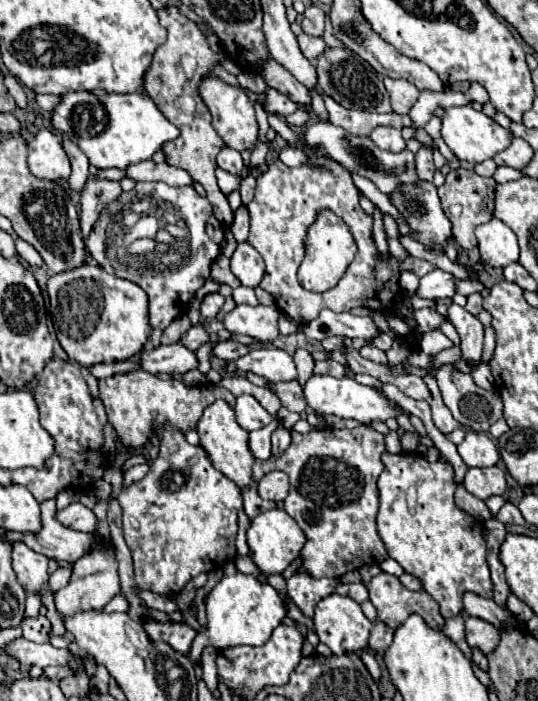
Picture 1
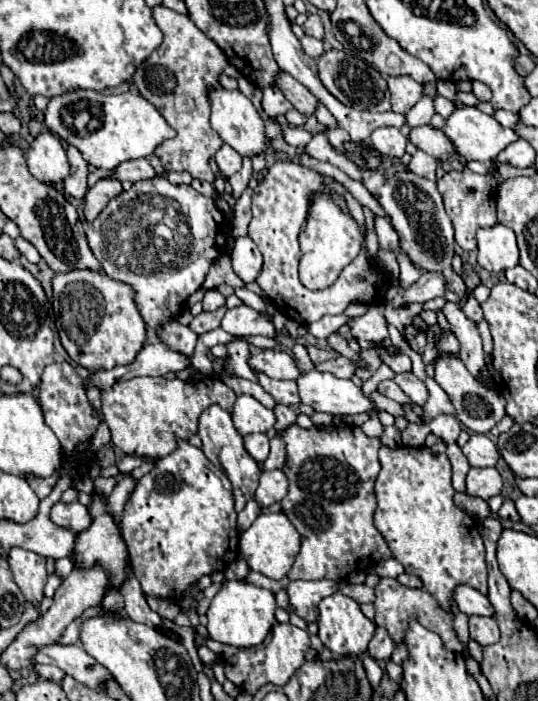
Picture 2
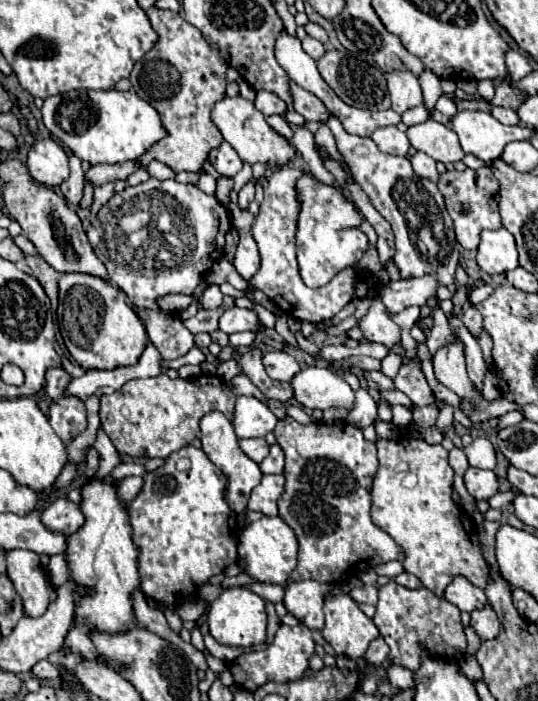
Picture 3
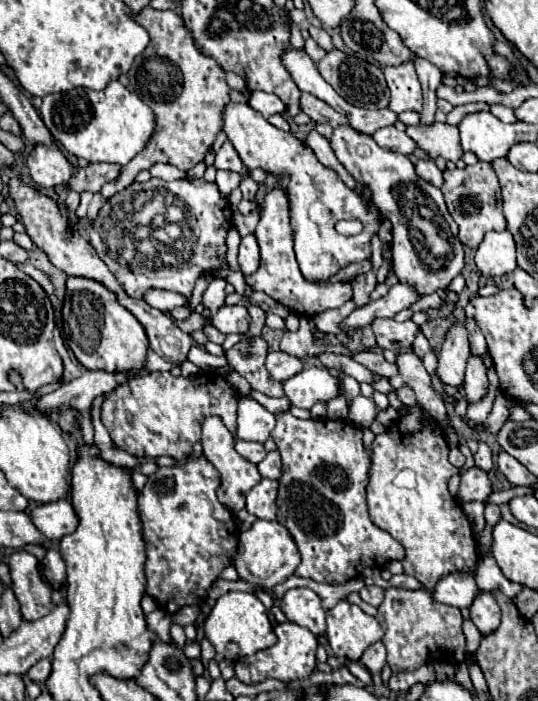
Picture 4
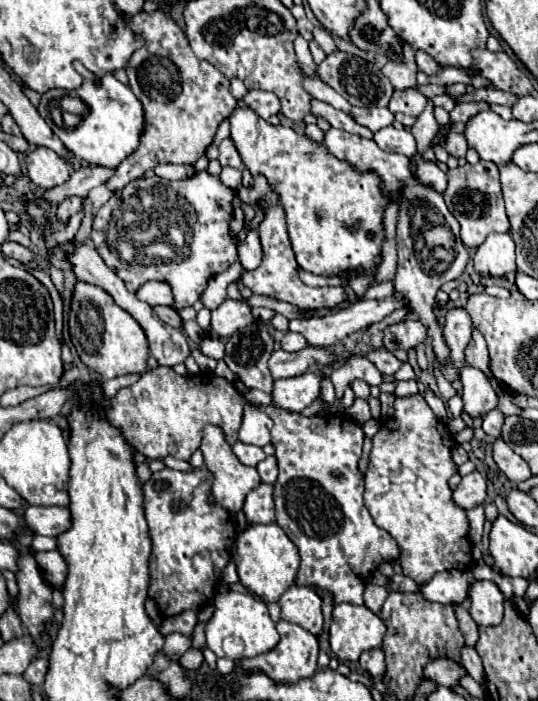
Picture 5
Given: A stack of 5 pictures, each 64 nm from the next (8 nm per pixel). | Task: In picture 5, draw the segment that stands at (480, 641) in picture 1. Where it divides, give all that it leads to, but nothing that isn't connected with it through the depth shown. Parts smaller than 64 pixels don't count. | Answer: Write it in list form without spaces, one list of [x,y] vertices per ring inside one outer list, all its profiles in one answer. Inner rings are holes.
[[[476,580],[470,590],[470,614],[480,626],[496,626],[502,622],[506,596],[490,580]]]

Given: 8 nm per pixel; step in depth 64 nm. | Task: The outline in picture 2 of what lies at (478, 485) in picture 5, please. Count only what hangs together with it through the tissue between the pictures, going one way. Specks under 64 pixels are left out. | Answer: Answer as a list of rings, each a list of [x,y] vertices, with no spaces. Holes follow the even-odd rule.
[[[470,468],[466,476],[466,492],[478,498],[492,498],[502,490],[502,478],[496,468]]]

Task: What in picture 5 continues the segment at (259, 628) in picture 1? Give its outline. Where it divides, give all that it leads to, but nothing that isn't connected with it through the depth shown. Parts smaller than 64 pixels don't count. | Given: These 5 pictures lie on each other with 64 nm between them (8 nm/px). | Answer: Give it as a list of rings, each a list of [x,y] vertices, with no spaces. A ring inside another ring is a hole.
[[[220,592],[214,598],[214,606],[216,606],[216,612],[210,618],[210,622],[206,624],[206,646],[216,656],[226,656],[224,650],[222,650],[222,640],[226,636],[242,638],[242,642],[244,642],[244,658],[264,654],[264,652],[272,650],[278,644],[280,634],[276,632],[276,626],[270,620],[270,614],[268,614],[268,606],[262,600],[258,600],[258,598],[250,596],[250,594],[240,594],[240,592]]]

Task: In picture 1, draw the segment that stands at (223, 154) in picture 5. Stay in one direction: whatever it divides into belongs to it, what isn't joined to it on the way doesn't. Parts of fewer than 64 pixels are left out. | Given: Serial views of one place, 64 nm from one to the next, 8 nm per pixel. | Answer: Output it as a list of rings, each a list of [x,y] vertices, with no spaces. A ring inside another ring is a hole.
[[[224,146],[224,148],[220,150],[220,154],[218,154],[218,158],[216,158],[216,164],[218,164],[222,170],[230,172],[230,174],[240,174],[240,170],[242,170],[242,166],[244,166],[240,152],[238,152],[238,150],[232,150],[232,148],[228,148],[228,146]]]

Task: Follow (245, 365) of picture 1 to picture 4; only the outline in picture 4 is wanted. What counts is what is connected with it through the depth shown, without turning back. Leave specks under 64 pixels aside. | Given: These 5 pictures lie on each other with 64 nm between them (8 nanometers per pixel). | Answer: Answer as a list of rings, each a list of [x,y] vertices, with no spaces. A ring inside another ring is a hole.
[[[282,350],[268,354],[268,358],[266,358],[266,368],[268,368],[270,376],[272,376],[274,380],[280,380],[280,382],[284,382],[284,380],[288,380],[288,378],[292,378],[294,374],[298,374],[298,372],[304,370],[300,358],[290,356],[290,354],[282,352]]]

